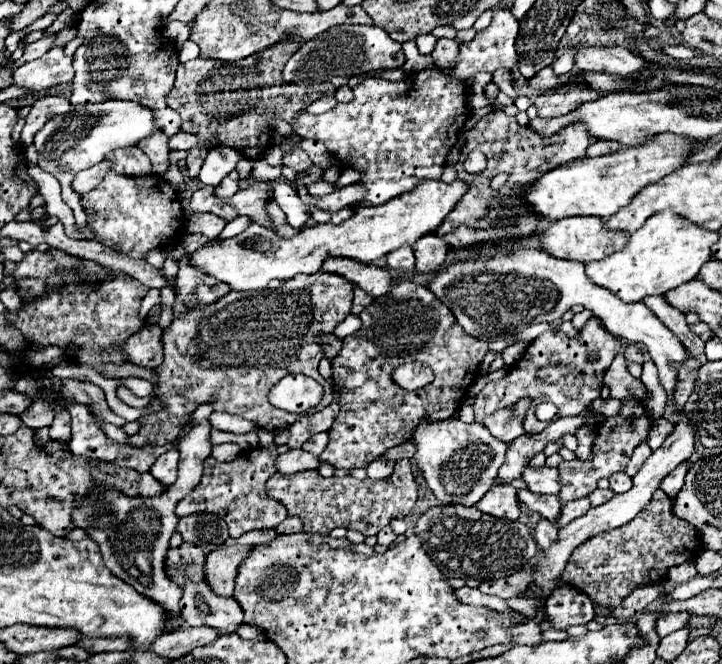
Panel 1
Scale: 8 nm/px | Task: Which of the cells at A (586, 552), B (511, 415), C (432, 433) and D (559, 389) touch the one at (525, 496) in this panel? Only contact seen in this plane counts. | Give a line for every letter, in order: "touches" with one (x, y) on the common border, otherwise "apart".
A: apart
B: apart
C: apart
D: apart

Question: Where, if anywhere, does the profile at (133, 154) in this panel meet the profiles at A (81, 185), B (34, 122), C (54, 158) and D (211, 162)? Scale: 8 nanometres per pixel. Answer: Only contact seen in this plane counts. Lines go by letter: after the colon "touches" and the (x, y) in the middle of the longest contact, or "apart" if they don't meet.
A: touches (111, 163)
B: apart
C: touches (119, 149)
D: apart

